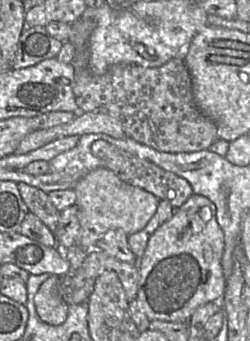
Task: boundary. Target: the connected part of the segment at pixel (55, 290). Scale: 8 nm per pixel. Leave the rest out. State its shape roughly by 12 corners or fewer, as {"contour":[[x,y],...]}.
{"contour":[[51,275],[34,296],[39,318],[60,325],[68,306],[60,277]]}

